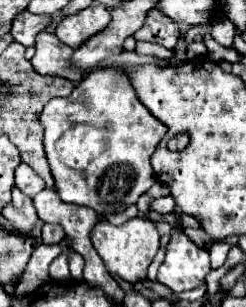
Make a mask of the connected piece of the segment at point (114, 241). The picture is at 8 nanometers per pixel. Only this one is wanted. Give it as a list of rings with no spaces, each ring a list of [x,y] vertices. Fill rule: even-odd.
[[[137,216],[137,218],[127,220],[123,226],[113,226],[109,222],[99,222],[93,228],[91,240],[93,240],[95,250],[103,258],[107,270],[133,284],[133,282],[141,282],[141,280],[147,278],[147,268],[149,268],[151,260],[155,258],[155,254],[159,250],[161,236],[155,228],[155,222]]]

